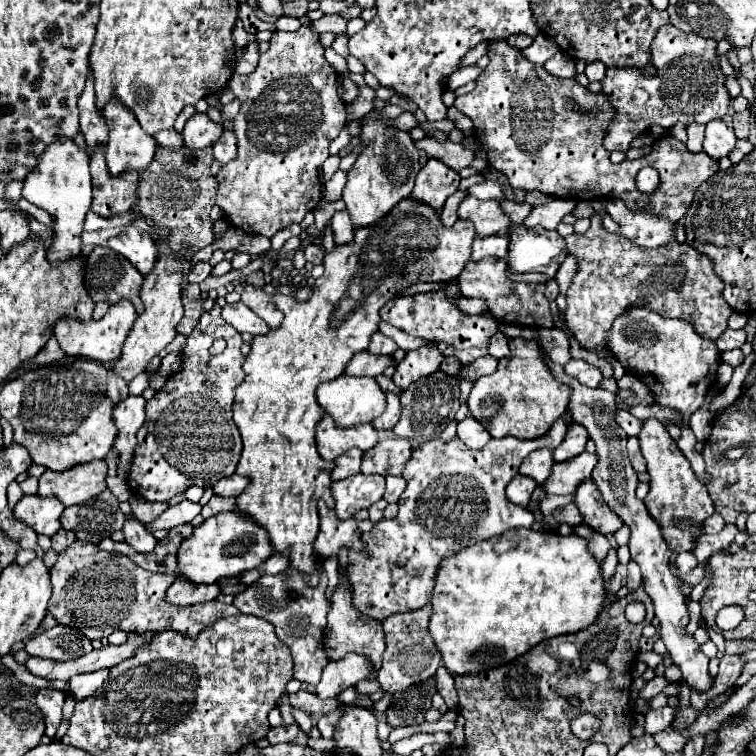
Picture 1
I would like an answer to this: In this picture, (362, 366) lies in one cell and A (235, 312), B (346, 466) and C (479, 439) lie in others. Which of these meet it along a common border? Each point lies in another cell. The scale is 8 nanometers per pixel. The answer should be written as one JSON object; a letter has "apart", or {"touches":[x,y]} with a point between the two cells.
{"A":"apart","B":"apart","C":"apart"}

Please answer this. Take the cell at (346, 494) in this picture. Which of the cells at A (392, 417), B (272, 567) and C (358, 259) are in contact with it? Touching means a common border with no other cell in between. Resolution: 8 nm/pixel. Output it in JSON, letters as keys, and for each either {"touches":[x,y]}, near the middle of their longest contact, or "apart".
{"A":"apart","B":"apart","C":{"touches":[332,495]}}

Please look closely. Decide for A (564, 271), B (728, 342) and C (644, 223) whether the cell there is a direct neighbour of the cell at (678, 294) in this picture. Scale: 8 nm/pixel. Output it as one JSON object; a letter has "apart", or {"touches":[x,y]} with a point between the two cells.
{"A":{"touches":[576,271]},"B":{"touches":[720,333]},"C":{"touches":[643,247]}}

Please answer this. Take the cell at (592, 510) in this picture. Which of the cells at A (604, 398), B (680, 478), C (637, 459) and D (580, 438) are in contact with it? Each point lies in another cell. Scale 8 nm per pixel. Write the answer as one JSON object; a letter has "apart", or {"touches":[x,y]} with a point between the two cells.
{"A":{"touches":[605,503]},"B":"apart","C":"apart","D":"apart"}

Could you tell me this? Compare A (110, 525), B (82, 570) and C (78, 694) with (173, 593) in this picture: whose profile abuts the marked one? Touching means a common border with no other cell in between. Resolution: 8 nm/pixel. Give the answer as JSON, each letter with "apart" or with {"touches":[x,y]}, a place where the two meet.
{"A":"apart","B":{"touches":[165,600]},"C":"apart"}

